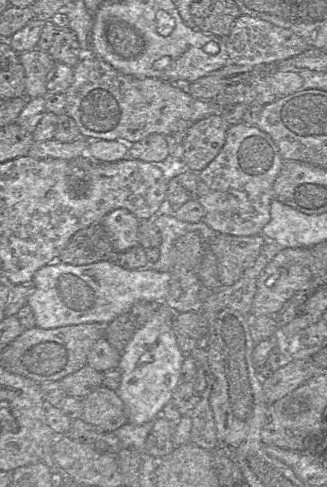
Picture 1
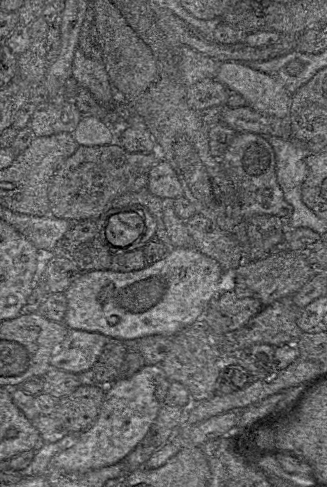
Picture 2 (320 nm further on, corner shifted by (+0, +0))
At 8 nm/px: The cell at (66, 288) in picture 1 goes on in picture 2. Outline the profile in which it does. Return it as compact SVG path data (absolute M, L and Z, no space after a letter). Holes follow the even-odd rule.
M171 247L166 256L145 268L131 272L97 270L83 272L64 292L67 310L63 323L69 329L101 333L109 339L137 341L143 337L173 337L184 328L201 321L208 305L226 285L220 264L196 248Z

